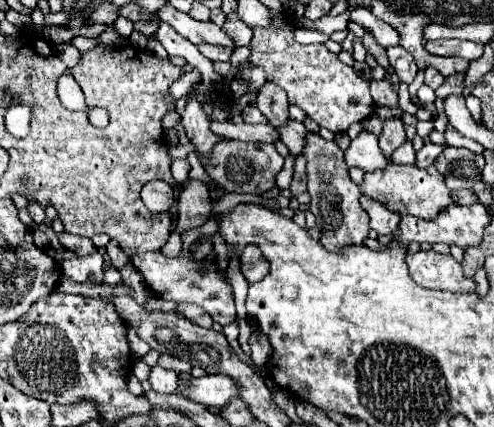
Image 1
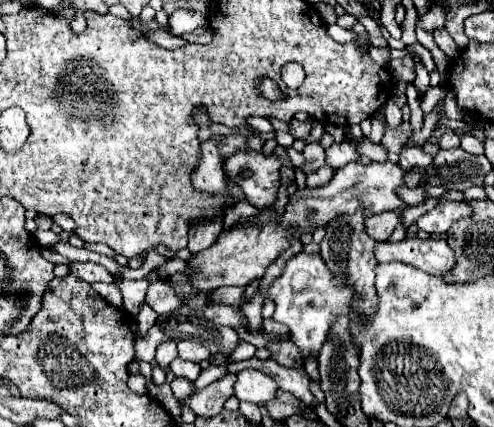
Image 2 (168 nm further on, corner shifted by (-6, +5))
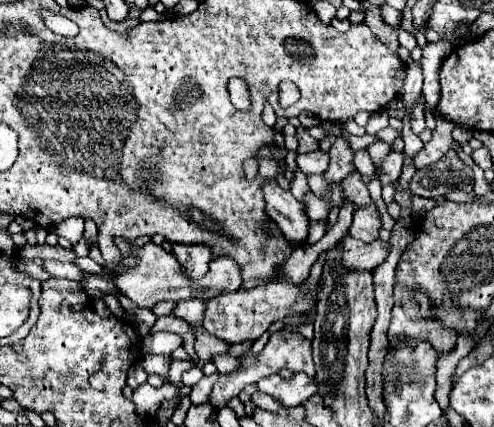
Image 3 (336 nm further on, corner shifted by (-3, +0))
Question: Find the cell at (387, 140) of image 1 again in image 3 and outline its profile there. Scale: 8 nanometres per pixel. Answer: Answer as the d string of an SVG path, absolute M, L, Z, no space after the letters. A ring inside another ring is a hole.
M343 136L333 140L331 150L329 150L329 160L331 160L331 164L325 172L325 178L329 182L341 182L343 178L353 174L353 170L355 170L353 152L351 152L351 148Z

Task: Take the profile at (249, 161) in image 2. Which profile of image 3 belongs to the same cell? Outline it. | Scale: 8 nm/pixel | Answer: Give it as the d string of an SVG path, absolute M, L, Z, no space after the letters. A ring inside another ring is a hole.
M265 182L265 202L267 214L273 222L279 224L281 234L289 242L303 244L309 234L309 218L305 214L305 204L297 202L291 192L283 190L277 182Z

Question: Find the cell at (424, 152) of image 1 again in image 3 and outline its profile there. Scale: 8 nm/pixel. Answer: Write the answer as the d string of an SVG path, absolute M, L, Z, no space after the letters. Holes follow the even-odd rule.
M389 152L385 156L385 160L381 162L381 170L383 170L381 178L379 178L381 186L387 186L399 178L401 168L403 168L403 160L405 160L405 156L401 152Z

